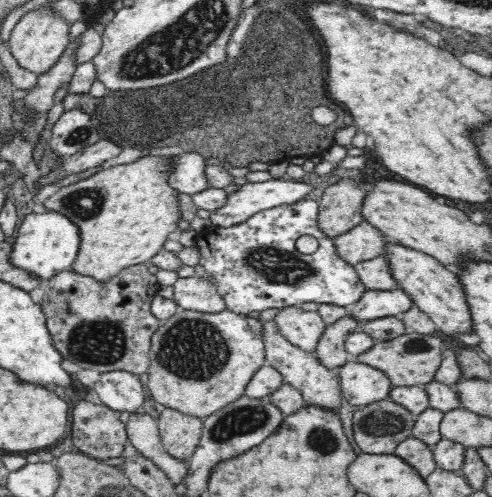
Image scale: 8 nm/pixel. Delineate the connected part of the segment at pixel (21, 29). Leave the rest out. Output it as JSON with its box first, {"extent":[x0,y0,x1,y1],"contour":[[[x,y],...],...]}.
{"extent":[9,2,71,74],"contour":[[[53,2],[38,4],[36,8],[28,10],[14,26],[9,36],[9,50],[22,67],[36,74],[43,73],[54,66],[60,54],[66,50],[70,42],[70,28],[71,23],[61,16]]]}

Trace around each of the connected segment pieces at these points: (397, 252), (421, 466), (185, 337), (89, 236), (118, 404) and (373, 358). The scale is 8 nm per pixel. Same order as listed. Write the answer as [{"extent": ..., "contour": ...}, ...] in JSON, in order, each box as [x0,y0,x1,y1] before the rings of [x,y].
[{"extent":[384,243,474,336],"contour":[[[388,243],[384,255],[390,259],[392,276],[398,281],[398,286],[402,287],[412,297],[414,304],[435,322],[440,333],[443,332],[446,336],[474,334],[472,312],[468,306],[464,284],[458,274],[454,274],[451,268],[442,265],[433,256],[404,245]]]},{"extent":[394,436,438,479],"contour":[[[410,436],[398,444],[394,454],[406,459],[406,462],[416,468],[419,474],[426,479],[438,469],[431,447],[428,443]]]},{"extent":[147,309,266,419],"contour":[[[188,309],[177,310],[176,314],[165,319],[164,324],[152,335],[149,359],[147,385],[152,398],[165,408],[200,419],[238,400],[245,394],[246,386],[254,373],[266,364],[263,340],[252,330],[247,316],[228,309],[214,314]]]},{"extent":[44,151,183,282],"contour":[[[158,151],[155,155],[145,154],[132,162],[100,169],[92,176],[64,186],[52,196],[48,196],[44,206],[68,216],[82,233],[80,250],[72,269],[104,282],[127,267],[146,263],[164,249],[164,244],[180,231],[178,224],[183,220],[178,203],[179,192],[168,183],[174,170],[176,155],[166,155]]]},{"extent":[92,370,146,414],"contour":[[[124,370],[101,374],[92,388],[102,404],[118,412],[136,414],[146,398],[139,377]]]},{"extent":[354,333,445,387],"contour":[[[404,333],[392,340],[380,341],[372,346],[368,352],[356,356],[354,360],[384,371],[390,377],[394,387],[425,386],[435,380],[434,376],[442,364],[444,348],[445,345],[439,337]]]}]

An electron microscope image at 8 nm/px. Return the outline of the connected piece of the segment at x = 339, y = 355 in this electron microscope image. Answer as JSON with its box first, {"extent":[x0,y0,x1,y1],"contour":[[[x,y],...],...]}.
{"extent":[316,314,361,371],"contour":[[[346,314],[336,322],[328,324],[318,346],[316,346],[318,359],[328,368],[337,371],[346,363],[346,356],[348,356],[345,338],[348,338],[348,334],[352,334],[352,332],[360,331],[361,323],[352,315]]]}

